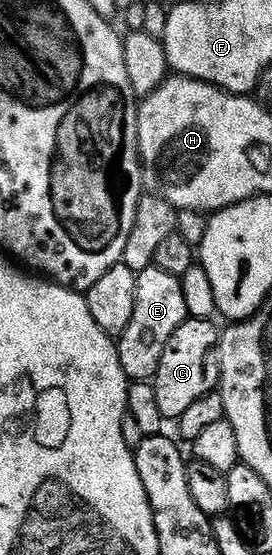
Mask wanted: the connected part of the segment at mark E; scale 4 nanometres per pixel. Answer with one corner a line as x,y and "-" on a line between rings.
154,263
136,273
134,311
130,314
126,330
122,330
122,334
114,340
118,362
122,362
122,370
128,375
129,381
151,381
158,370
158,361
162,359
162,350
166,350
166,342
170,342
170,334
174,334
174,330
178,330
178,326
182,326
188,317
180,277
167,270
158,270

